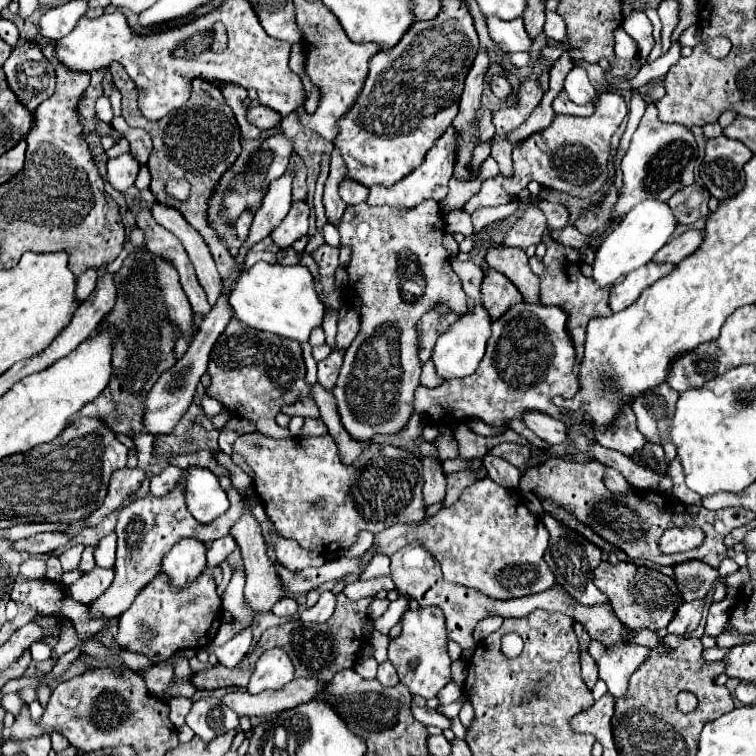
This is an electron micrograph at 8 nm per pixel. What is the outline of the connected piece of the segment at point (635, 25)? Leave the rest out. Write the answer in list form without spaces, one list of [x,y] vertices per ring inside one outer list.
[[[633,10],[633,16],[629,16],[629,20],[623,22],[623,28],[627,28],[629,36],[639,44],[639,56],[645,60],[655,46],[651,20],[643,12]]]

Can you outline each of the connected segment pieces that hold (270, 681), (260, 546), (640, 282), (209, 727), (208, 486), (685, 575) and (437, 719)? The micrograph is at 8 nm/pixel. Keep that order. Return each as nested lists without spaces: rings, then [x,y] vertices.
[[[273,648],[257,660],[247,690],[251,694],[259,694],[263,690],[281,690],[293,680],[293,674],[295,668],[291,664],[291,658],[283,650]]]
[[[243,500],[243,514],[231,526],[231,536],[237,540],[237,546],[241,548],[241,554],[243,554],[243,564],[245,564],[245,574],[247,574],[247,584],[245,584],[247,602],[251,604],[251,608],[255,612],[271,610],[273,604],[283,596],[283,588],[281,588],[277,572],[275,572],[275,568],[267,556],[267,544],[265,544],[265,538],[261,534],[261,524],[251,514],[251,506],[247,504],[247,500]]]
[[[649,262],[643,268],[629,272],[625,280],[611,290],[611,298],[609,298],[611,310],[621,312],[629,308],[645,288],[653,286],[659,278],[667,276],[671,270],[675,270],[675,264],[671,262]]]
[[[207,696],[193,704],[185,718],[187,726],[205,742],[239,726],[239,716],[227,708],[219,698]]]
[[[187,466],[185,502],[187,510],[201,522],[209,524],[229,508],[227,494],[219,486],[219,478],[203,466]]]
[[[701,560],[681,562],[673,570],[675,570],[677,586],[681,588],[681,596],[685,602],[703,600],[719,578],[719,570]]]
[[[412,703],[411,711],[415,720],[419,720],[419,722],[425,724],[425,726],[439,726],[441,730],[447,730],[447,728],[451,728],[451,724],[453,724],[451,718],[447,718],[447,716],[443,716],[441,712],[427,708],[427,706],[419,707]]]

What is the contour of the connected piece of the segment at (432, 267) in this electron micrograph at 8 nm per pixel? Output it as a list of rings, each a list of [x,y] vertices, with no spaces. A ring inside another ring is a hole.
[[[425,200],[409,210],[347,206],[339,234],[341,246],[353,250],[347,272],[355,274],[353,292],[359,298],[361,330],[347,348],[333,396],[345,430],[365,442],[375,434],[399,432],[413,414],[413,392],[421,376],[415,338],[419,318],[439,304],[449,312],[465,314],[469,300],[441,244],[445,224],[437,200]]]

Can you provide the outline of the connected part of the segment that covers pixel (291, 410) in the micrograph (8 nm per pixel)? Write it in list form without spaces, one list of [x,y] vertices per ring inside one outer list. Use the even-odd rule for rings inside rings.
[[[308,396],[307,398],[303,398],[303,400],[299,400],[293,405],[284,406],[281,410],[282,413],[293,417],[300,416],[303,418],[313,418],[317,419],[320,417],[318,407],[316,405],[314,398],[312,396]]]

